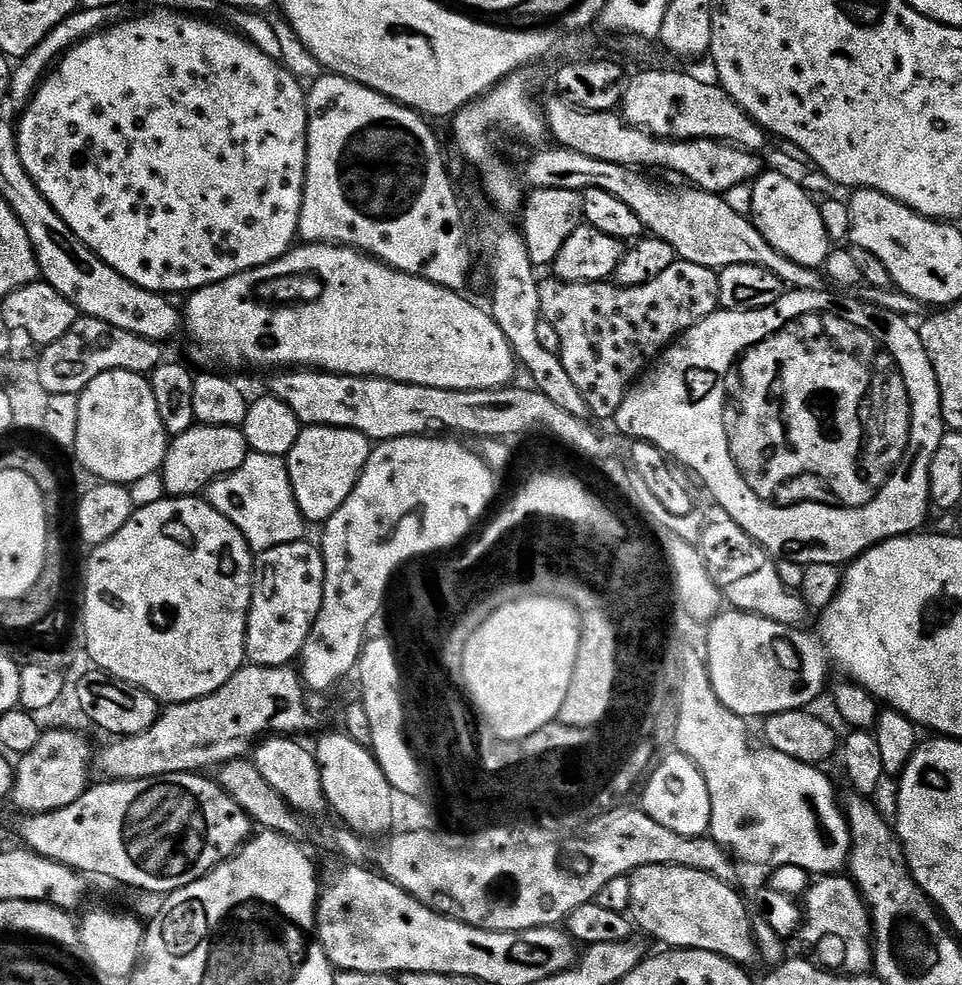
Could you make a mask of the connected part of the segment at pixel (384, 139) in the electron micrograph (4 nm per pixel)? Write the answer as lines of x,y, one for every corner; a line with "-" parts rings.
320,74
307,89
308,98
308,165
304,179
304,201
300,211
301,241
309,244
343,244
367,252
369,256
388,264
399,272
409,272
411,276
421,276
443,288
467,289
468,275
472,272
472,252
468,249
468,232
464,229
464,216
460,213
460,200
456,197
456,188
448,177
448,168
444,165
444,152
440,149
440,140
431,128
429,121
421,113
404,104
383,96
372,88
362,86
344,76

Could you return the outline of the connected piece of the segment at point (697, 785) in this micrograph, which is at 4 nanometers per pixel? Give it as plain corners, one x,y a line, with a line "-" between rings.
672,750
672,753
660,765
658,764
651,769
643,785
643,788
645,787
644,801
642,801
644,812
650,818
654,818
654,822
666,826
666,830
674,830
674,834
705,835
712,826
712,806
710,790
702,770
690,757
679,750

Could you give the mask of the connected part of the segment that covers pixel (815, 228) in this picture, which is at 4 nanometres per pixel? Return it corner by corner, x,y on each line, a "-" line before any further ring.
761,171
751,185
753,206
750,219
757,230
783,256
800,266
823,269
830,251
830,239
823,225
820,204
812,201
804,193
804,188
796,180
783,176
780,172

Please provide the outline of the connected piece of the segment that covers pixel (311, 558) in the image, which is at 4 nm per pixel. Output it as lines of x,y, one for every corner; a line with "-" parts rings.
305,538
298,542
290,542
282,546
274,546
267,548
258,560
258,579
254,584
254,591
252,593
252,610
248,615
248,656
251,663
261,664
267,668
282,668
293,663
292,659
299,657
306,646
306,638
310,638
310,632
318,618
322,606
324,605
324,587
326,586
326,562
324,561
324,553
319,547
316,548
310,542
311,539

